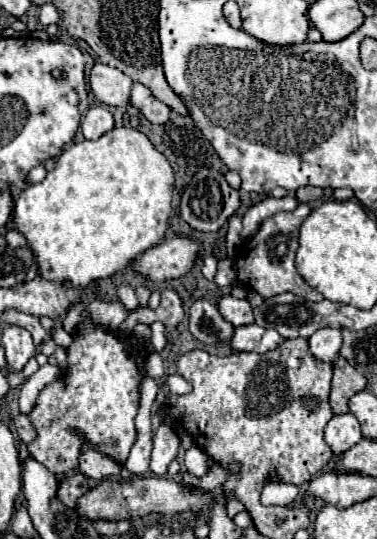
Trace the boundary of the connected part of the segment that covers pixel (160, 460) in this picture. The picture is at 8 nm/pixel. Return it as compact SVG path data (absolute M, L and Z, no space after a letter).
M161 424L153 436L153 454L151 454L151 470L157 476L163 476L169 464L175 460L179 448L179 438L171 430L171 426Z

